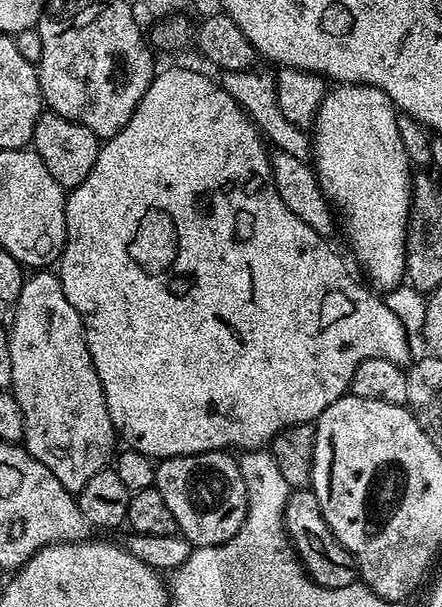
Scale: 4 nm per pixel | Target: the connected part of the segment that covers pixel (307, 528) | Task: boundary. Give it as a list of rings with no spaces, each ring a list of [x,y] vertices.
[[[292,490],[286,500],[284,527],[292,546],[296,549],[296,557],[304,565],[304,571],[320,586],[326,588],[346,588],[357,581],[358,571],[354,556],[337,540],[334,532],[326,524],[320,511],[318,496],[311,490]]]

